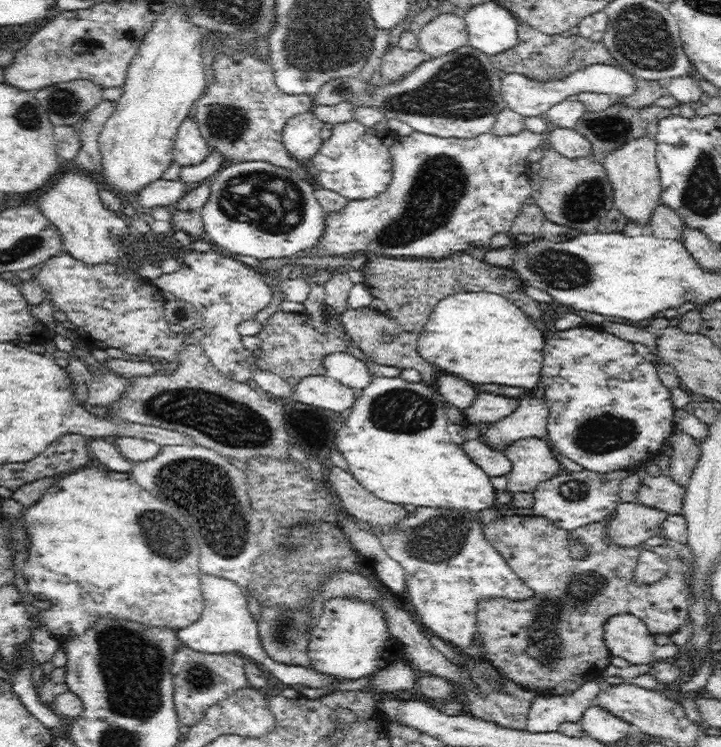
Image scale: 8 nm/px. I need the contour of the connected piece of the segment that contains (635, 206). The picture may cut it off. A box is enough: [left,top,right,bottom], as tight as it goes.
[603,136,661,227]

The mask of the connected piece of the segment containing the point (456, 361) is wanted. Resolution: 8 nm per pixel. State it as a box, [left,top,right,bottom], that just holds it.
[418,292,545,391]

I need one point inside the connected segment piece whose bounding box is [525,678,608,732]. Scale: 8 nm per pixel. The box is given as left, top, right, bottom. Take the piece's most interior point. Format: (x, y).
(547, 712)

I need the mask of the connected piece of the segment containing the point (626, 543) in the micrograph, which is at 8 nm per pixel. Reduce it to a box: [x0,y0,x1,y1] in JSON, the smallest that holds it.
[606,500,668,548]

